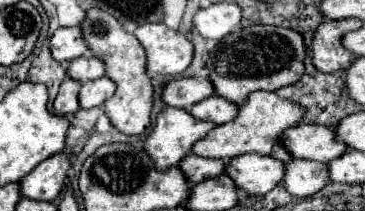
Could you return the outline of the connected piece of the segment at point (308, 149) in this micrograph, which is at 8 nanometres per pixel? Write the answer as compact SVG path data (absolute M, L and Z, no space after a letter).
M300 123L296 127L290 127L284 133L282 143L296 159L309 159L326 164L346 153L346 145L336 141L334 129L324 125Z

